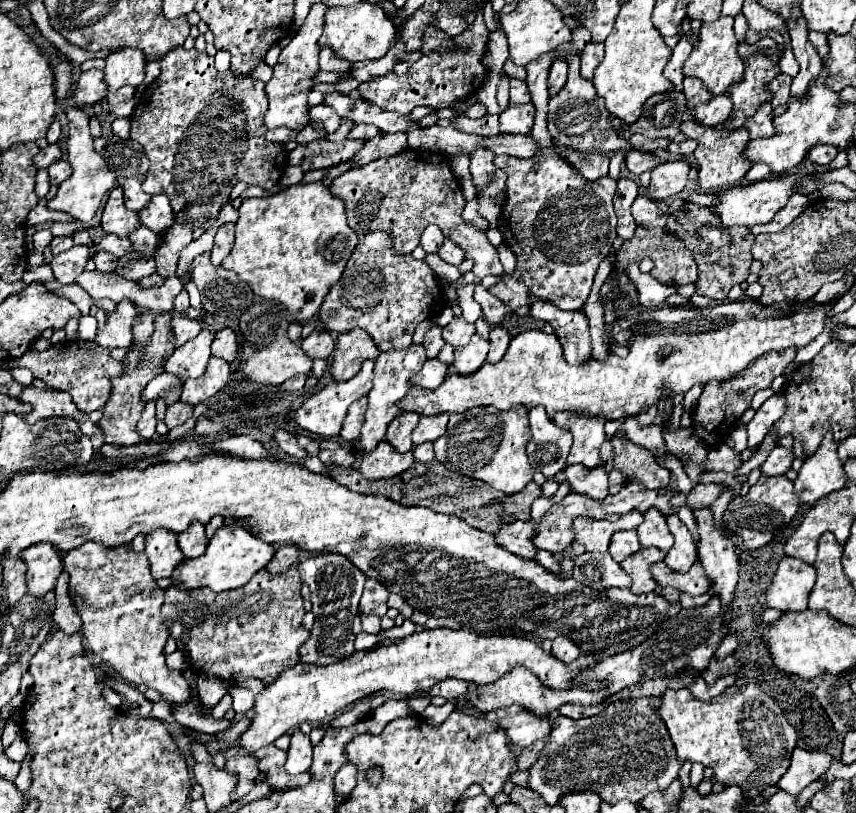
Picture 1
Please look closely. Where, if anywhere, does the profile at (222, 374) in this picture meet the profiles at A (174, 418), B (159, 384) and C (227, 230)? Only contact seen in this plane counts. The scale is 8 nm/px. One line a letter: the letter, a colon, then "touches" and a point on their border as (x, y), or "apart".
A: touches (186, 402)
B: touches (180, 392)
C: apart

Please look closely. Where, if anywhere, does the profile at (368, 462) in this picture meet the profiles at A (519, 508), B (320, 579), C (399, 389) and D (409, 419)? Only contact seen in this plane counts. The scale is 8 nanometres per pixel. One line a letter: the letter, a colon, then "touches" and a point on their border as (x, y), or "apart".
A: touches (381, 479)
B: apart
C: touches (375, 446)
D: touches (395, 448)

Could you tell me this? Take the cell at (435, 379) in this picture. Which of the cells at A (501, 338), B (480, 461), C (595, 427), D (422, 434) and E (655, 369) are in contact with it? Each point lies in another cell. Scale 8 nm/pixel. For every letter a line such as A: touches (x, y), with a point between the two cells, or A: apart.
A: apart
B: apart
C: apart
D: apart
E: touches (432, 388)

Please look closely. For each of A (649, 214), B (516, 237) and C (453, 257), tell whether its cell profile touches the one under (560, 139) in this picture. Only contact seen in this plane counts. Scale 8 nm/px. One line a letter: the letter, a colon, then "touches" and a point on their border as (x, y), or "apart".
A: apart
B: touches (546, 123)
C: apart

